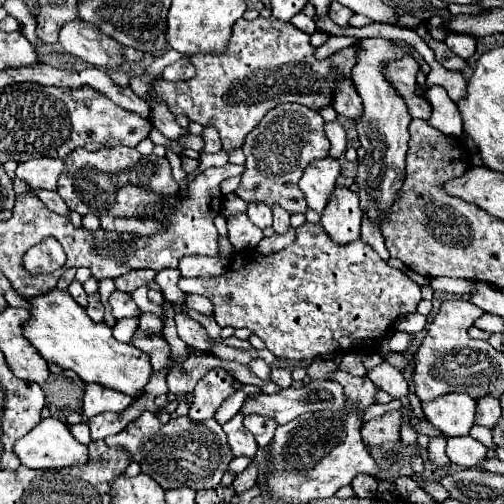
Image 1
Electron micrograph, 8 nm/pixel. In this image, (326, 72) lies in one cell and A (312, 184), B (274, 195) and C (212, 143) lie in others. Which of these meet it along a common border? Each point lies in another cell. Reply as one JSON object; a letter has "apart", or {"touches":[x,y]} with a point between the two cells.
{"A":"apart","B":{"touches":[272,108]},"C":{"touches":[218,133]}}

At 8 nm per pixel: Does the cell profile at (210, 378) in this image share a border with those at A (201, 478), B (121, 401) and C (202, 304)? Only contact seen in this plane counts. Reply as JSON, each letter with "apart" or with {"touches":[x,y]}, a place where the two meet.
{"A":{"touches":[199,422]},"B":"apart","C":"apart"}

